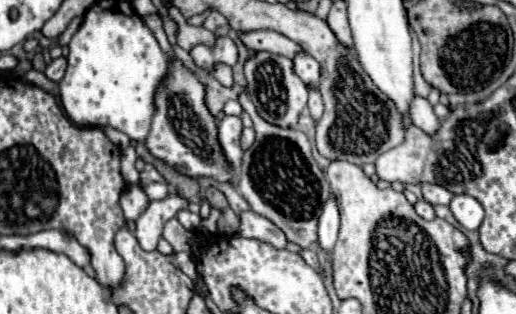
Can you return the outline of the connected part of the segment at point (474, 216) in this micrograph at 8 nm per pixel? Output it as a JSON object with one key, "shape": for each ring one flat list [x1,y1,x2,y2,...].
{"shape":[[458,194,450,202,450,210,454,212,456,220,466,228,466,230,478,230,482,220,484,220,484,210,480,202,468,194]]}

